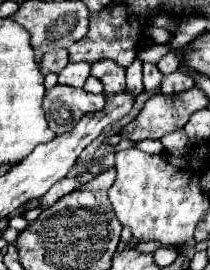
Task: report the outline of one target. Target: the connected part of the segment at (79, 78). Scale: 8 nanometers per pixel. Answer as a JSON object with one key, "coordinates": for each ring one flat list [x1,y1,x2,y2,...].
{"coordinates":[[69,62,63,70,61,70,61,76,59,76,59,82,65,84,65,86,73,86,73,88,83,88,85,80,89,78,89,70,91,66,85,64,85,62]]}

